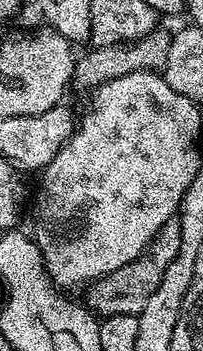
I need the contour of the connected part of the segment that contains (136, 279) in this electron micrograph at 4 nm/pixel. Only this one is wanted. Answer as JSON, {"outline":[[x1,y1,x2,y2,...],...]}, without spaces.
{"outline":[[176,218,169,220,157,231,153,241,139,254,139,258,127,262,127,266,119,266,119,270,111,270,111,274,88,285,84,289,84,307,101,318,115,314,140,316,143,306,147,306,151,294,155,294,155,289,159,287,167,266,171,266,175,254,179,254,179,222]]}

